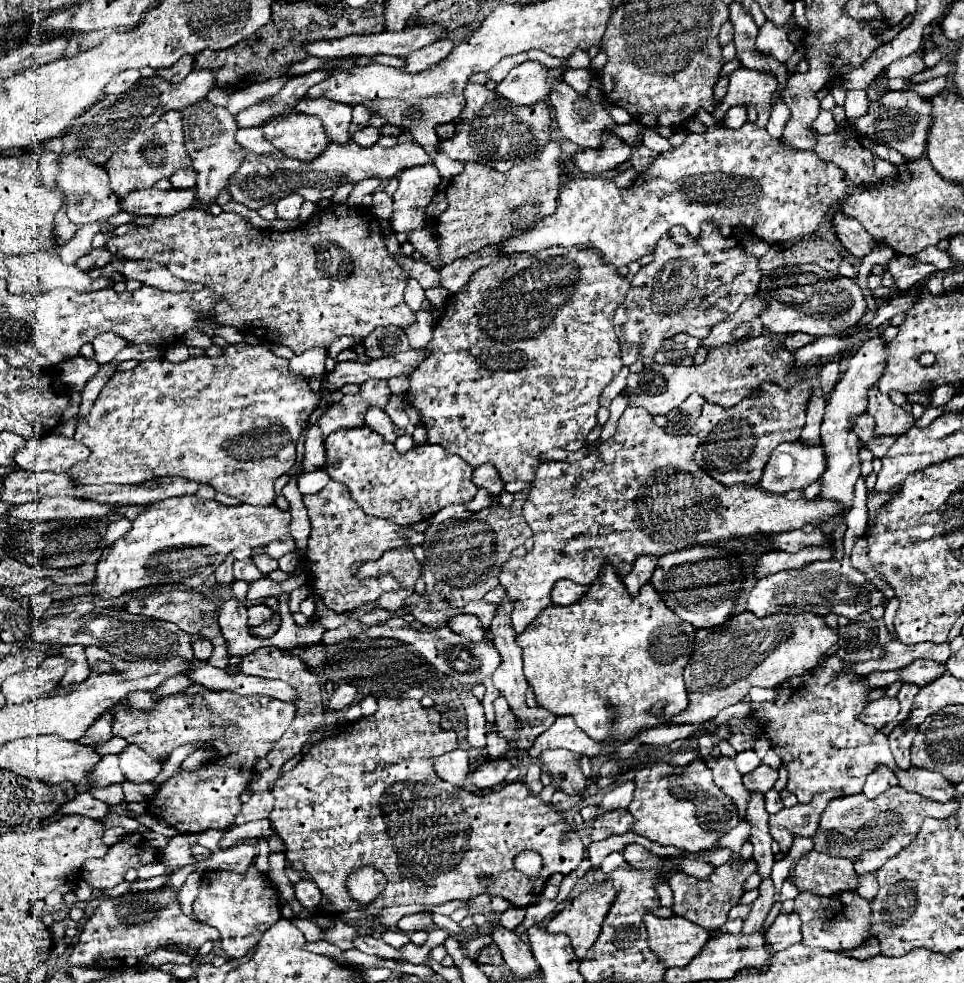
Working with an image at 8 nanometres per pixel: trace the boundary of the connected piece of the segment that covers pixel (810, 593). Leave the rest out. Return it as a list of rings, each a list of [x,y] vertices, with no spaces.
[[[845,555],[843,561],[815,561],[807,565],[803,571],[779,571],[775,575],[759,579],[755,587],[747,593],[745,607],[757,617],[803,611],[827,615],[833,611],[837,615],[847,615],[849,619],[853,619],[855,615],[869,611],[869,607],[877,603],[885,603],[885,597],[879,591],[875,591],[875,587],[863,577],[863,573],[851,567],[849,557]]]

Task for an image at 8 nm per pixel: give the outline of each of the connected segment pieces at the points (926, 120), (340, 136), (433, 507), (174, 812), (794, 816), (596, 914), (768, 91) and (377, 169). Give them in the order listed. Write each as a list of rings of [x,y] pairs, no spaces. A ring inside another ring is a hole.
[[[911,89],[887,91],[881,99],[869,101],[869,111],[859,119],[849,119],[847,127],[841,127],[837,133],[845,137],[845,141],[853,139],[861,143],[863,139],[871,139],[875,143],[897,149],[905,159],[919,159],[927,151],[929,129],[933,127],[931,101],[923,99],[919,93]]]
[[[301,99],[295,111],[317,115],[323,121],[325,133],[331,137],[331,141],[339,145],[347,145],[351,141],[349,125],[351,125],[353,107],[347,107],[345,103],[335,103],[329,99]]]
[[[361,427],[333,431],[327,437],[325,447],[327,461],[323,469],[329,477],[343,483],[367,515],[375,515],[397,525],[425,521],[447,505],[467,503],[477,493],[477,487],[471,481],[473,467],[439,445],[415,445],[405,455],[399,455],[395,445],[385,443],[369,427]]]
[[[198,683],[191,691],[161,699],[153,711],[119,711],[113,735],[139,745],[155,761],[167,761],[171,751],[183,743],[203,741],[217,753],[217,761],[205,765],[205,773],[177,773],[169,783],[159,785],[149,813],[161,817],[179,833],[203,833],[205,829],[226,829],[234,824],[241,801],[239,795],[253,779],[253,763],[271,749],[295,717],[295,705],[265,695],[239,697],[213,693]]]
[[[817,795],[807,805],[795,805],[791,809],[781,809],[779,813],[769,817],[769,827],[785,827],[791,835],[813,837],[819,827],[819,817],[827,803],[837,795]]]
[[[607,883],[593,885],[591,889],[575,897],[563,911],[559,911],[547,923],[545,931],[569,935],[577,959],[583,961],[587,949],[599,937],[607,907],[611,907],[611,899],[615,899],[615,891],[611,891]]]
[[[739,67],[729,75],[729,91],[723,101],[731,107],[747,105],[747,103],[757,105],[759,117],[755,121],[755,127],[765,127],[769,119],[771,95],[773,91],[777,91],[777,87],[779,87],[779,81],[775,79],[773,73]]]
[[[351,141],[347,147],[339,147],[339,145],[331,143],[327,147],[327,151],[323,151],[323,155],[319,155],[311,163],[299,163],[299,161],[287,159],[287,157],[285,159],[273,159],[269,155],[247,153],[243,167],[239,167],[239,171],[235,171],[235,175],[231,175],[231,183],[227,185],[227,189],[231,191],[233,201],[245,205],[251,211],[255,211],[267,203],[277,203],[279,199],[287,197],[289,193],[297,193],[307,201],[319,203],[321,199],[329,199],[341,183],[359,183],[359,181],[369,179],[369,177],[391,179],[391,177],[399,175],[403,169],[409,169],[415,165],[425,165],[425,163],[433,163],[439,169],[443,179],[453,179],[465,167],[461,161],[447,157],[441,149],[437,149],[435,155],[429,155],[415,141],[395,145],[389,149],[381,149],[377,145],[359,147]]]

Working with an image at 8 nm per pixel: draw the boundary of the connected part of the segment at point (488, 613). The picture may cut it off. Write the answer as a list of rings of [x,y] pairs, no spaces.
[[[481,599],[481,601],[469,603],[469,605],[465,607],[465,613],[473,613],[473,615],[477,615],[477,617],[481,619],[481,623],[483,623],[483,629],[487,631],[487,629],[491,627],[493,617],[495,617],[495,605],[491,605],[491,603],[487,603],[485,599]]]

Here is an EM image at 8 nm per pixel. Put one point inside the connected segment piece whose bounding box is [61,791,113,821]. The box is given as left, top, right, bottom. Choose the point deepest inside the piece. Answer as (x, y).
(84, 804)

